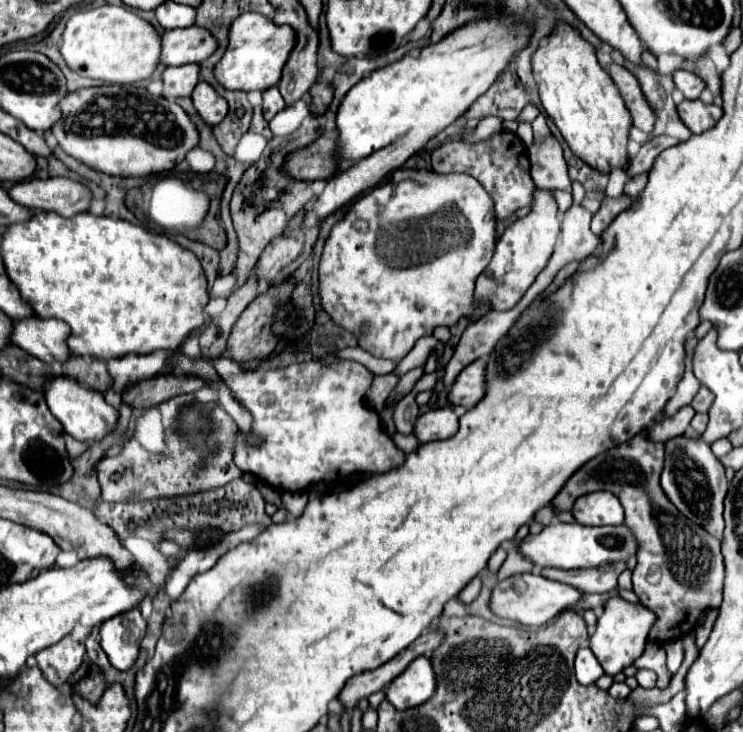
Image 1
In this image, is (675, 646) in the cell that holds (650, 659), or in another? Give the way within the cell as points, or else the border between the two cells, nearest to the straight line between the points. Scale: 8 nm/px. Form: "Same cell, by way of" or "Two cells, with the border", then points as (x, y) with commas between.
Two cells, with the border (663, 642), (663, 646), (667, 655), (666, 665), (668, 671), (671, 673), (671, 676)

